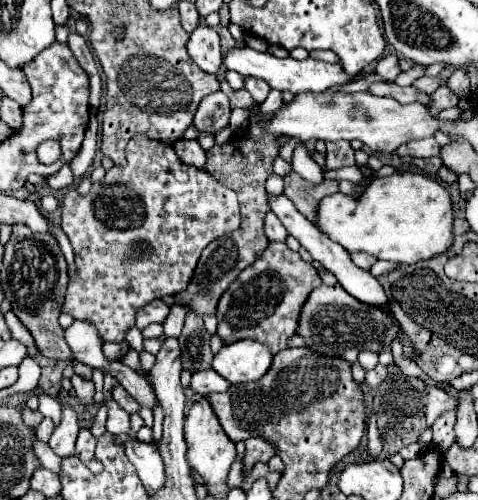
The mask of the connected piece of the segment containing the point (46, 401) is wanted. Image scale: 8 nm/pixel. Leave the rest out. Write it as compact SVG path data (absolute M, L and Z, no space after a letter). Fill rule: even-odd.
M36 387L34 393L36 393L38 399L40 399L38 411L40 411L44 417L50 417L54 423L58 423L58 421L60 421L60 407L62 407L62 405L60 405L54 397L48 397L48 393L46 393L42 387Z

